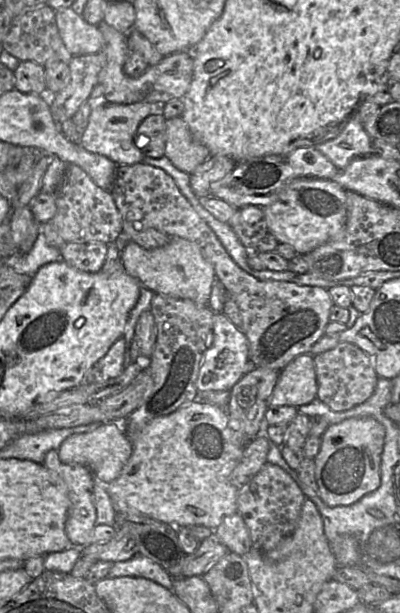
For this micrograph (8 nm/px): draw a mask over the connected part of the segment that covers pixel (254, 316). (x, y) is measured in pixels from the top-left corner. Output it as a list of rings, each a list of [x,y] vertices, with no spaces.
[[[142,162],[118,166],[111,192],[121,215],[122,234],[129,240],[142,231],[154,228],[169,237],[180,237],[198,245],[204,258],[213,266],[216,279],[221,282],[227,295],[239,308],[242,317],[241,331],[249,345],[248,357],[256,367],[280,373],[297,356],[310,354],[312,346],[325,334],[325,328],[330,322],[331,308],[334,305],[328,289],[284,281],[261,281],[241,269],[229,256],[213,230],[181,193],[172,177],[164,170]]]

